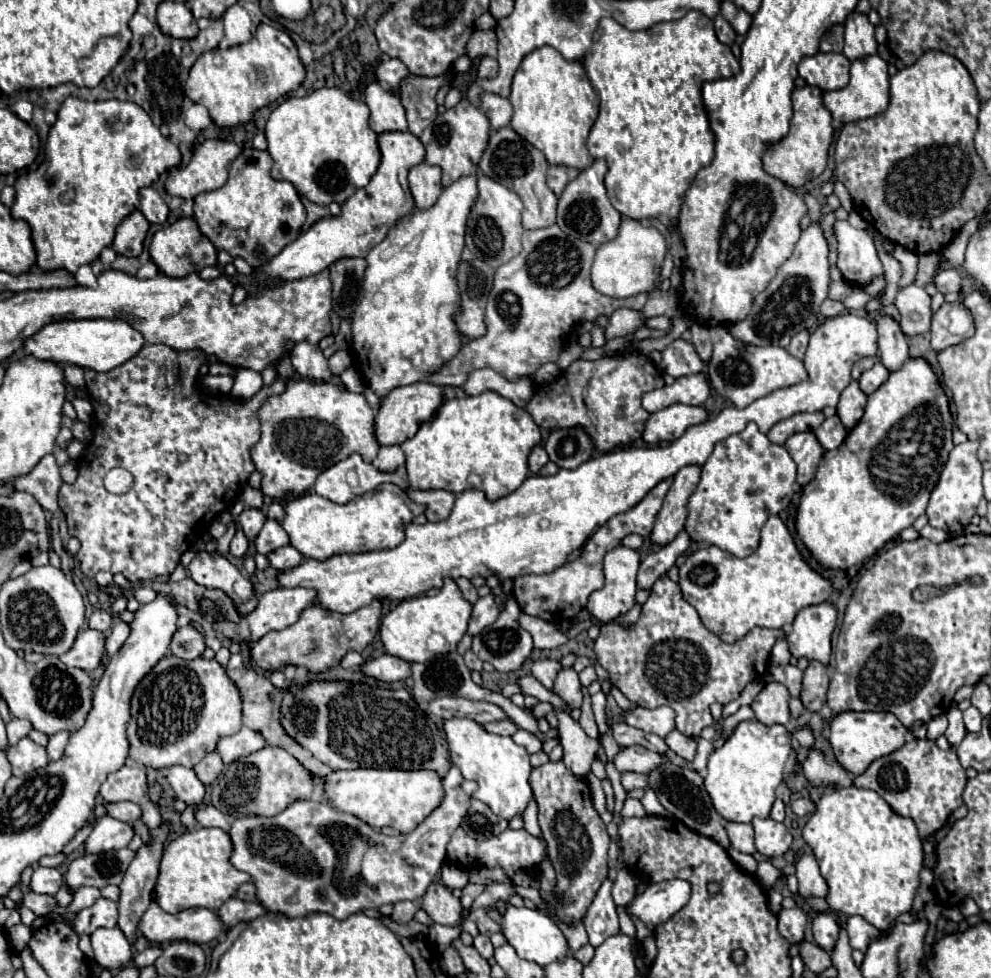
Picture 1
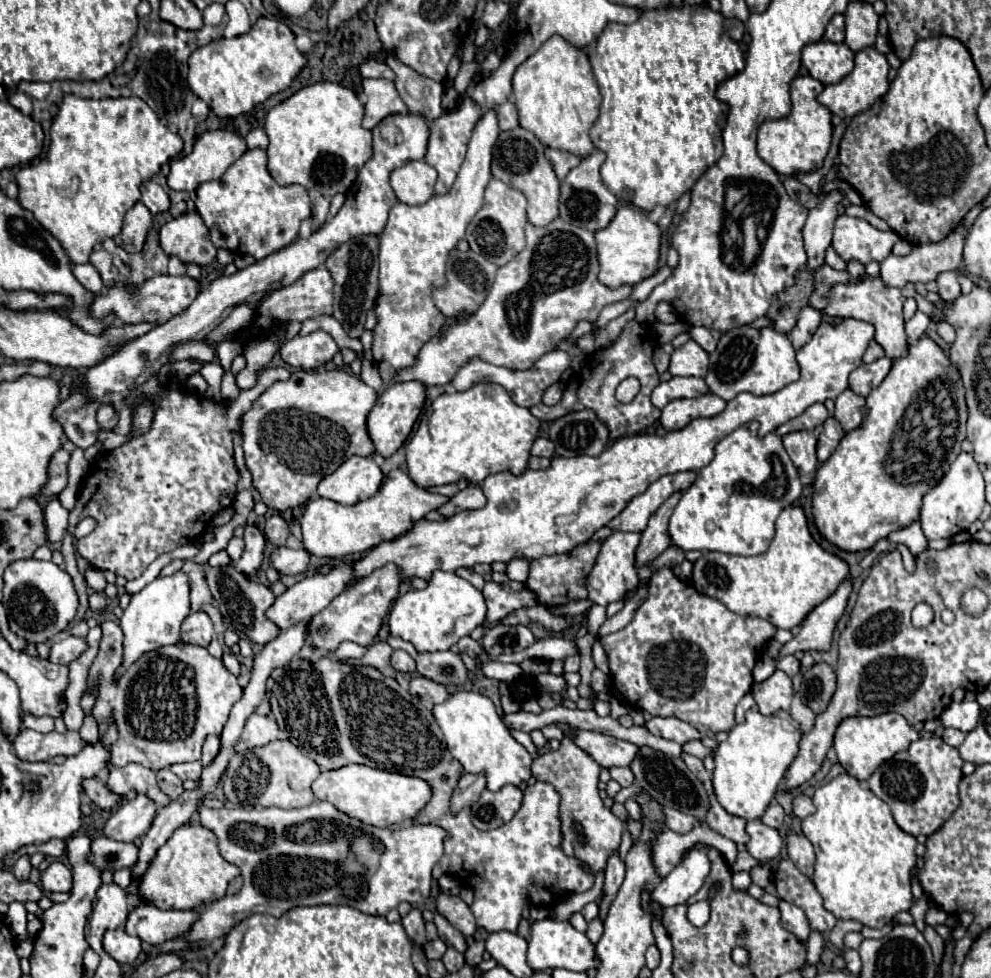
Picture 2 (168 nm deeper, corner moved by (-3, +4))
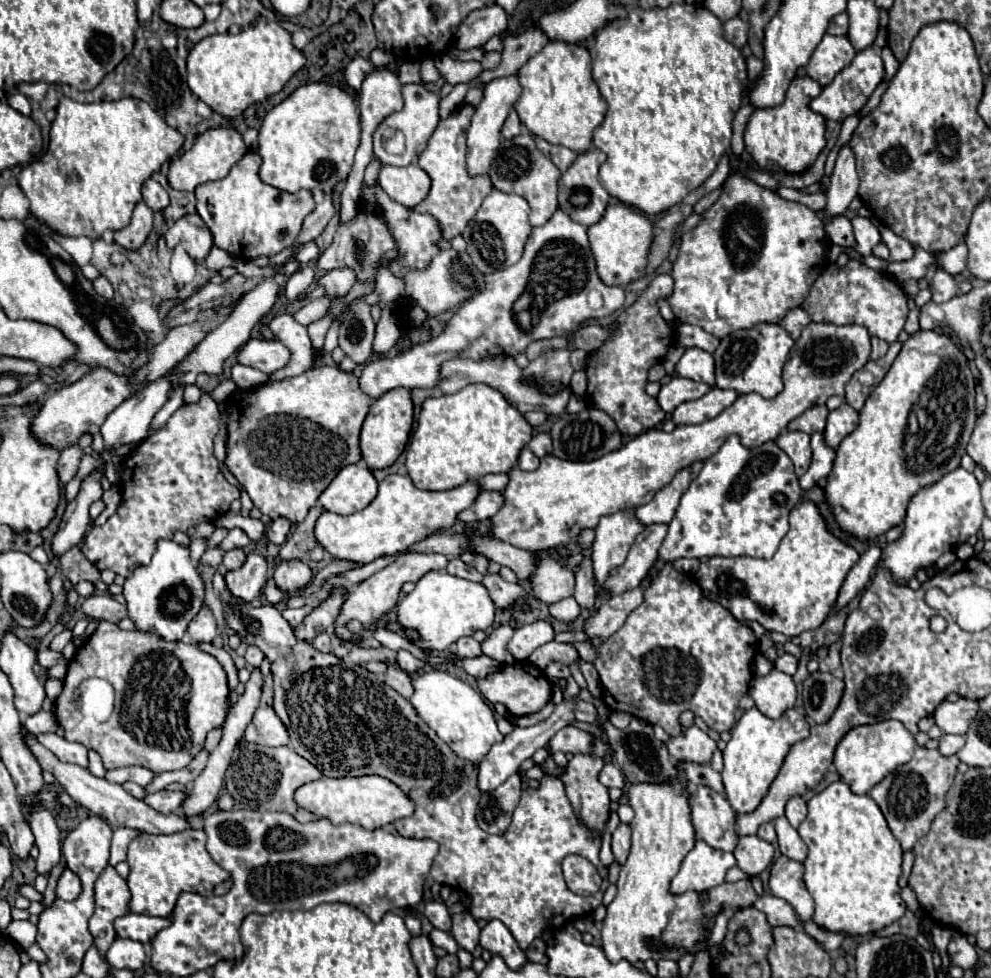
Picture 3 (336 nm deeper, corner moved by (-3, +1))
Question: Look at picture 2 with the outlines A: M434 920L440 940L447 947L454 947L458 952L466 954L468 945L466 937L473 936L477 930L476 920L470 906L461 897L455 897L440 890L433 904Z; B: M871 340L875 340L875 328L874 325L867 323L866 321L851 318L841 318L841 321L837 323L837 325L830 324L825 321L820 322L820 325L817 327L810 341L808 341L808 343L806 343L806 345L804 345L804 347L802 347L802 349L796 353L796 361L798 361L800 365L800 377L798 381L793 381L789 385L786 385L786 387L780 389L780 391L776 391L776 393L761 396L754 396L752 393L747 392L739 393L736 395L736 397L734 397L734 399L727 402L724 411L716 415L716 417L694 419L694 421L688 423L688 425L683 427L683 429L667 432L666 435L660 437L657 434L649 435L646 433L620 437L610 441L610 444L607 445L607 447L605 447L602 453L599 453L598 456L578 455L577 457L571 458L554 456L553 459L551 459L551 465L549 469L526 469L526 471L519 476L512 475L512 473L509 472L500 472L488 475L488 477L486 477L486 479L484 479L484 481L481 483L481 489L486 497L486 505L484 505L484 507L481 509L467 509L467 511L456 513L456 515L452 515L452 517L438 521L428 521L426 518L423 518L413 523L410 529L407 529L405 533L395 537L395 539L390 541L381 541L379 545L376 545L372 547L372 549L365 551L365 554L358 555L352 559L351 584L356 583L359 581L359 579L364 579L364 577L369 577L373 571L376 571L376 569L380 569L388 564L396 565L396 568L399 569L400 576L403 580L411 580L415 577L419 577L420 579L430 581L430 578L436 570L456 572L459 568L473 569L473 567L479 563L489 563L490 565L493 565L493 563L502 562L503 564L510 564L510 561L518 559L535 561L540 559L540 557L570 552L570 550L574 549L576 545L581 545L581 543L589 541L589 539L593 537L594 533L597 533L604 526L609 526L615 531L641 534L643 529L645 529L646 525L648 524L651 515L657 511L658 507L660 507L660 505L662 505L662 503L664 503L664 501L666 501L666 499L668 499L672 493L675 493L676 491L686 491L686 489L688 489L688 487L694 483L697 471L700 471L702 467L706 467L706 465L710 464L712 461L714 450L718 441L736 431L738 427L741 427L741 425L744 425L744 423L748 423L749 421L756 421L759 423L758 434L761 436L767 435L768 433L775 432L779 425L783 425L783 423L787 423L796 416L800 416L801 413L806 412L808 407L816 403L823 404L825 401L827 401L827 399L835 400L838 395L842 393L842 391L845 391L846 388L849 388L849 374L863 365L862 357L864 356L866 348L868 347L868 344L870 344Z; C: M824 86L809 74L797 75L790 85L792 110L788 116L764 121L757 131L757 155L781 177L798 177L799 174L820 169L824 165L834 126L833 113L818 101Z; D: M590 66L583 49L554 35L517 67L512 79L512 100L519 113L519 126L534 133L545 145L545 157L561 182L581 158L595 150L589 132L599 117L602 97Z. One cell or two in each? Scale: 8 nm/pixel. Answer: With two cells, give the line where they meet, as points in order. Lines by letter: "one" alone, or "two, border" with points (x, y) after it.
A: two, border (434, 911), (439, 912), (465, 938)
B: two, border (696, 472), (693, 470), (681, 470), (663, 474), (641, 493), (634, 496), (609, 525)
C: one
D: two, border (545, 148), (550, 146), (559, 150), (565, 150), (580, 158)

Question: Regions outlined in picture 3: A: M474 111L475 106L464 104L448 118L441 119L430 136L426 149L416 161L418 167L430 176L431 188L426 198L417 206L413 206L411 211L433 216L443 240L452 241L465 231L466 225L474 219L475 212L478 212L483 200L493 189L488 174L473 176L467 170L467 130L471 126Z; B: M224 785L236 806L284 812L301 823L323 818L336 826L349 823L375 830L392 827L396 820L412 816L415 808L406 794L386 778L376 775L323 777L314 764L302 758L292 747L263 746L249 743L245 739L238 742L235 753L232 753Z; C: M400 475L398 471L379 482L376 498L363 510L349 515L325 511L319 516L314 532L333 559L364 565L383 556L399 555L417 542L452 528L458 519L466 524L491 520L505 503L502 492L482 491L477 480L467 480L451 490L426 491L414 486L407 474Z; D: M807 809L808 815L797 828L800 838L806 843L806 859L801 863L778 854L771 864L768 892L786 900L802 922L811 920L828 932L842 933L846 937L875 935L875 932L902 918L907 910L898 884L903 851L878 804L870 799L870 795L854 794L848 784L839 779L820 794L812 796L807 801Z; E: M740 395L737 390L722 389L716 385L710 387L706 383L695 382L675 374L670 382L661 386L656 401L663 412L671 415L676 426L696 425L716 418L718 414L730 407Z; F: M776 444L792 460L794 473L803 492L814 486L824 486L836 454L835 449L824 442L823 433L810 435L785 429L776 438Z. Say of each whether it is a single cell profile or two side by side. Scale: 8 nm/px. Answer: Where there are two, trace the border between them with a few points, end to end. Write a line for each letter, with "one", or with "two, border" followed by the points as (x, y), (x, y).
A: one
B: two, border (322, 778), (307, 781), (292, 796), (293, 801), (299, 807), (310, 811), (317, 818)
C: two, border (483, 491), (470, 505), (458, 518)
D: two, border (803, 863), (802, 879), (814, 904), (811, 919)
E: two, border (711, 387), (700, 397), (680, 403), (671, 414)
F: two, border (811, 435), (810, 463), (806, 470), (798, 477)

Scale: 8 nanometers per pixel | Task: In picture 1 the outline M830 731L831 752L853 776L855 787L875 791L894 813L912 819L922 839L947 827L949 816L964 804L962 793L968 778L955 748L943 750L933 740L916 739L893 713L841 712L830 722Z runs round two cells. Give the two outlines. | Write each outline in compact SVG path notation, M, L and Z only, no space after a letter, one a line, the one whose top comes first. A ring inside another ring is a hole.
M841 712L830 722L830 731L828 742L836 762L853 777L865 773L876 759L885 757L916 739L910 728L904 727L893 713L888 712Z
M927 738L914 739L901 749L876 759L865 773L852 778L855 787L875 791L894 813L912 819L922 839L929 839L949 825L949 816L964 804L962 793L968 781L955 748L943 750L935 743Z

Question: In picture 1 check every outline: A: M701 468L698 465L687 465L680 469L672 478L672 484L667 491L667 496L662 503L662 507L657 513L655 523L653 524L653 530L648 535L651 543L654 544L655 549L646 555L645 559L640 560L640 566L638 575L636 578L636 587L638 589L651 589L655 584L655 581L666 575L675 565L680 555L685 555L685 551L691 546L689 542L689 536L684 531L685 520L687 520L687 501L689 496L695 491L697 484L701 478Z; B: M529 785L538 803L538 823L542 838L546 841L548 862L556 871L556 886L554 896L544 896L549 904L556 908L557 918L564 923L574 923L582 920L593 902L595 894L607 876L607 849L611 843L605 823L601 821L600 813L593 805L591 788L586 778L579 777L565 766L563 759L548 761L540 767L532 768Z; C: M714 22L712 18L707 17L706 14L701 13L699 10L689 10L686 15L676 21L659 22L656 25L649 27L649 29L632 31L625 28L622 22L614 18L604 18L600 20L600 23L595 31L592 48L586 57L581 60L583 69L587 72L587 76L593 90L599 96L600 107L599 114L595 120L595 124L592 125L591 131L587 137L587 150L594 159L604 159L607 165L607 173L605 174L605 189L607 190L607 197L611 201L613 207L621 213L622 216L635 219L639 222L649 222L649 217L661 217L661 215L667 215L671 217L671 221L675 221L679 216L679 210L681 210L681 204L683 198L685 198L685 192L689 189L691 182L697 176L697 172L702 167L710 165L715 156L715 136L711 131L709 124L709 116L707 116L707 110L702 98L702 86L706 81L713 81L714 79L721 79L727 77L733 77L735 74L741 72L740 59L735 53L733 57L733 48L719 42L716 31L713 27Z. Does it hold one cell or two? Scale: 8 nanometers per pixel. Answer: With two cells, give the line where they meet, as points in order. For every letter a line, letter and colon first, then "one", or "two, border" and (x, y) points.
A: two, border (683, 530), (666, 544), (655, 548)
B: one
C: one

